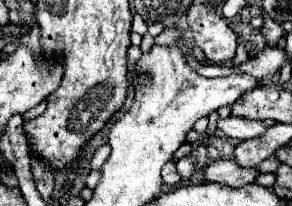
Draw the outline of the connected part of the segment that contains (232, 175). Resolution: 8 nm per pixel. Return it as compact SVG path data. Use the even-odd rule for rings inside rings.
M214 160L204 170L206 182L216 182L230 188L240 188L246 184L252 184L258 172L254 168L242 168L236 162L230 160Z

